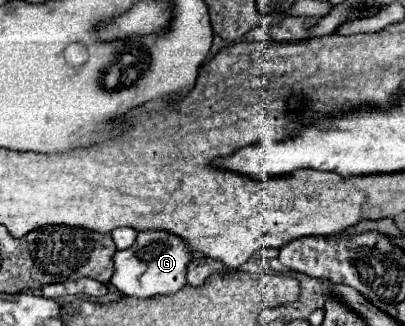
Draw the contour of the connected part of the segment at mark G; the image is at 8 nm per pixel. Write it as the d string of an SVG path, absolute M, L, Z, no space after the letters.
M146 230L138 232L138 238L130 248L114 254L114 276L110 282L124 296L134 296L134 298L172 294L186 286L186 274L190 262L192 262L192 248L184 244L180 236L162 230Z

